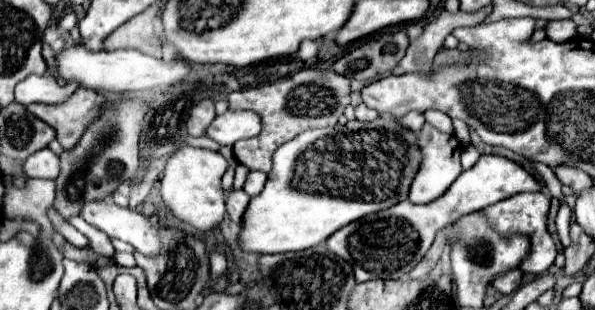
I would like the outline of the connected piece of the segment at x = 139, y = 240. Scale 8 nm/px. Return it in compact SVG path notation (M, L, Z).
M90 201L88 205L84 205L82 209L82 217L94 225L94 227L100 227L108 237L114 237L114 239L120 239L120 241L126 241L130 243L136 251L140 251L142 255L148 255L148 257L156 257L162 249L162 241L160 241L160 235L158 235L158 225L152 223L148 217L144 217L142 213L134 211L134 209L124 209L124 207L118 207L114 201Z

